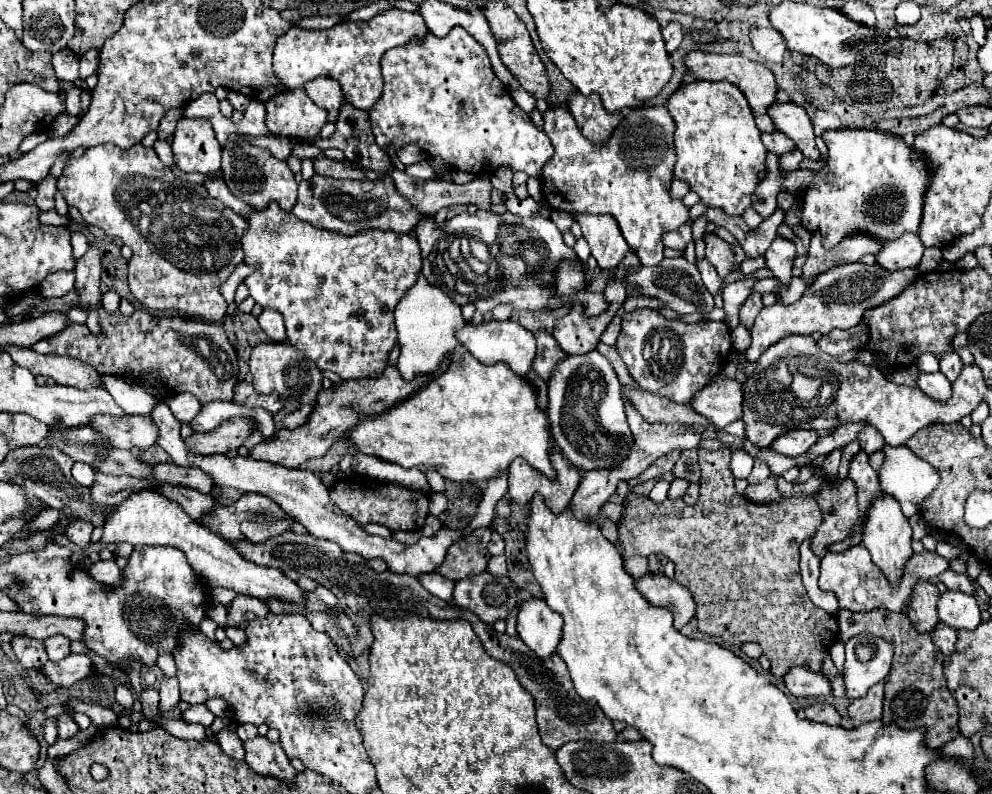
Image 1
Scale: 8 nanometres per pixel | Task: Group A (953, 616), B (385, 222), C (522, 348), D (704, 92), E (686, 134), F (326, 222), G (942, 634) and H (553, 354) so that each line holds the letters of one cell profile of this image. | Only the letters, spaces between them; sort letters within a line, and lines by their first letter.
A
B F
C
D E
G
H

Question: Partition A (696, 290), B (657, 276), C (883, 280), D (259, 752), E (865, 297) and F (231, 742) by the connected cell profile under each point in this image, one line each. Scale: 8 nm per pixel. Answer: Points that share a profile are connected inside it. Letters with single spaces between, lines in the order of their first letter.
A B
C E
D
F

